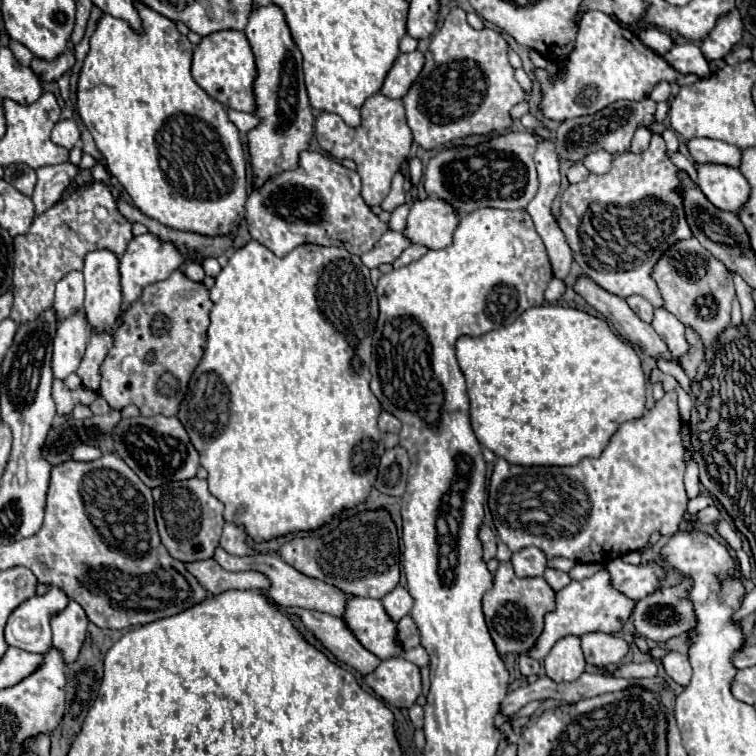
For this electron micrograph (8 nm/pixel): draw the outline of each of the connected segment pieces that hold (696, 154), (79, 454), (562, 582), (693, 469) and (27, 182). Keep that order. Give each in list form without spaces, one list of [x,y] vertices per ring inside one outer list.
[[[693,138],[687,144],[689,154],[699,164],[721,164],[739,168],[741,164],[741,150],[737,146],[731,146],[721,140],[711,138]]]
[[[77,446],[73,450],[73,460],[83,460],[83,462],[89,462],[89,460],[97,460],[101,456],[101,450],[97,450],[95,446]]]
[[[547,568],[543,576],[545,576],[545,580],[549,582],[549,586],[551,586],[555,592],[557,592],[557,590],[563,590],[565,586],[571,584],[569,574],[567,574],[567,572],[561,572],[561,570],[551,570],[551,568]]]
[[[693,460],[687,464],[687,472],[685,472],[685,490],[687,490],[687,496],[689,496],[689,498],[697,498],[699,492],[701,492],[699,472],[697,472],[697,466],[695,466]]]
[[[11,164],[5,168],[3,180],[9,182],[11,186],[15,186],[25,196],[31,196],[33,188],[35,188],[35,170],[25,164]]]

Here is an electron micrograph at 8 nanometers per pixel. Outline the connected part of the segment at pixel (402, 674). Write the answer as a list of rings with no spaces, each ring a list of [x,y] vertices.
[[[401,656],[383,660],[373,674],[365,676],[365,682],[379,698],[397,708],[411,708],[423,688],[419,666]]]

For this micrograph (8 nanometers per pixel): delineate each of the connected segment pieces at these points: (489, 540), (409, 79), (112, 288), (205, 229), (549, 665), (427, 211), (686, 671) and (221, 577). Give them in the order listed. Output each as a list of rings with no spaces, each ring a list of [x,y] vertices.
[[[481,526],[481,534],[479,534],[481,542],[483,542],[483,560],[489,562],[491,558],[495,558],[497,554],[497,536],[493,534],[493,530],[489,526]]]
[[[419,50],[411,52],[411,54],[399,54],[399,58],[395,60],[393,68],[389,70],[381,94],[389,96],[389,98],[403,98],[409,90],[409,86],[417,80],[419,72],[425,66],[425,54],[421,54]]]
[[[93,250],[85,256],[85,316],[93,330],[111,330],[121,310],[119,262],[111,250]]]
[[[135,2],[141,18],[143,18],[143,28],[145,34],[139,36],[135,34],[127,22],[107,16],[103,14],[103,18],[97,24],[95,34],[91,36],[91,50],[85,58],[85,64],[81,68],[79,74],[79,86],[77,86],[77,112],[81,116],[81,120],[85,122],[85,126],[89,128],[97,150],[103,154],[107,168],[111,170],[111,174],[119,180],[119,184],[127,190],[127,194],[131,196],[133,204],[149,218],[175,228],[175,230],[189,230],[189,232],[199,232],[199,234],[229,234],[233,232],[243,214],[245,214],[245,200],[247,200],[247,160],[245,160],[245,152],[243,152],[243,144],[241,144],[241,136],[235,128],[235,124],[227,118],[227,110],[221,102],[213,100],[191,76],[191,56],[193,56],[193,44],[187,40],[187,36],[179,34],[179,30],[175,28],[175,22],[149,10],[147,6],[141,6],[139,2]]]
[[[577,636],[561,638],[561,642],[557,642],[543,660],[543,666],[545,674],[553,682],[557,684],[575,682],[585,672],[585,660],[579,646],[579,638]]]
[[[441,198],[417,200],[409,212],[405,236],[413,244],[423,244],[431,250],[447,248],[459,222],[461,214],[449,202]]]
[[[669,652],[661,662],[663,662],[669,678],[673,678],[681,686],[689,684],[691,676],[693,676],[693,670],[691,670],[691,664],[689,664],[687,656],[683,656],[679,652]]]
[[[213,558],[191,562],[187,570],[201,582],[201,586],[211,594],[221,594],[225,590],[269,590],[269,580],[265,574],[249,570],[249,572],[227,572]]]

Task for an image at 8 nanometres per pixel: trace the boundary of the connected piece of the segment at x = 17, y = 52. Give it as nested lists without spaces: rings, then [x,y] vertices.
[[[9,40],[9,44],[7,44],[7,46],[9,46],[9,50],[13,52],[13,56],[15,56],[21,64],[25,64],[25,66],[27,66],[27,64],[33,60],[31,50],[29,50],[27,46],[23,46],[21,42],[17,42],[17,40]]]

